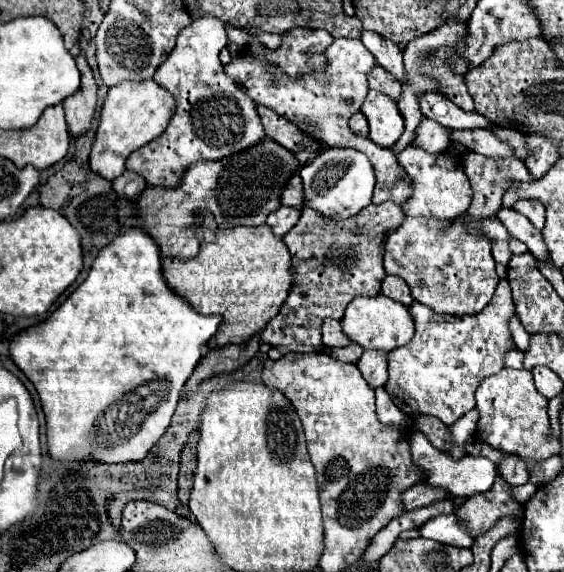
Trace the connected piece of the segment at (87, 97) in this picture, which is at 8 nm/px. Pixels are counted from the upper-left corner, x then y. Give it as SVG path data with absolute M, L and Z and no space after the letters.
M83 51L77 53L75 63L77 63L77 69L81 71L81 87L79 87L77 93L65 97L61 105L65 109L69 133L79 137L91 125L91 119L93 119L93 113L95 113L95 103L97 103L97 85L95 85L91 67L87 65Z

